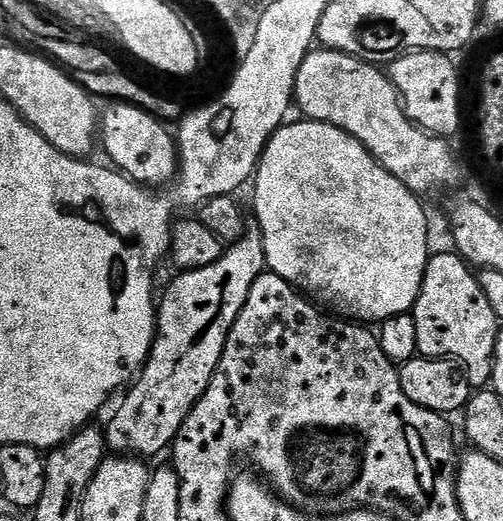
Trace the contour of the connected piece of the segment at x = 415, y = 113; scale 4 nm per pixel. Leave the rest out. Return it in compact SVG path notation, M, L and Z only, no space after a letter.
M411 50L399 55L393 61L395 64L388 68L390 81L402 97L402 107L410 119L425 132L443 138L449 137L449 132L456 131L462 120L462 104L458 101L458 72L450 60L453 59L441 52Z

